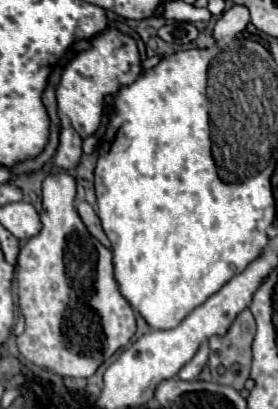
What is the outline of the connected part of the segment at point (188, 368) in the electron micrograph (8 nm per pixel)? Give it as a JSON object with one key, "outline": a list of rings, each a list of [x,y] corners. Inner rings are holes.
{"outline":[[[202,343],[200,349],[196,351],[196,355],[180,369],[178,377],[180,377],[182,381],[194,381],[194,379],[198,377],[198,373],[202,371],[202,367],[208,363],[208,353],[210,353],[208,343]]]}

